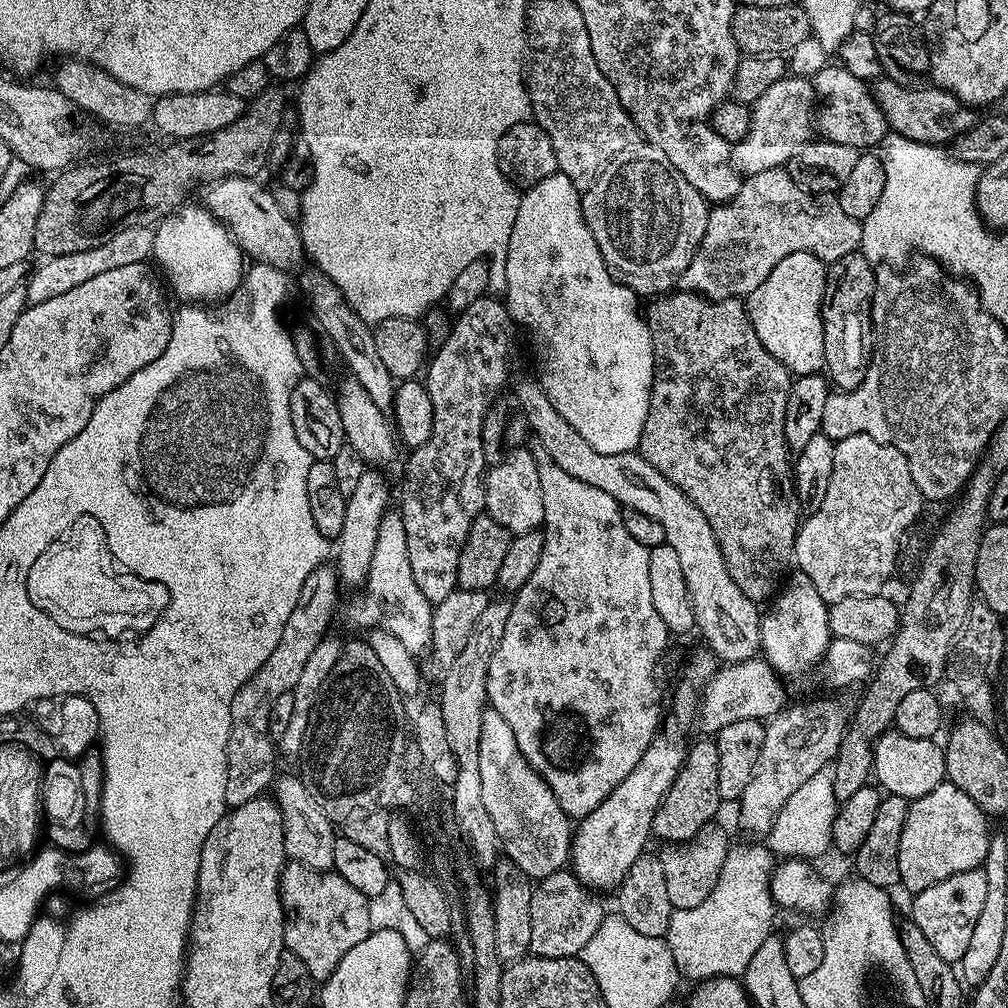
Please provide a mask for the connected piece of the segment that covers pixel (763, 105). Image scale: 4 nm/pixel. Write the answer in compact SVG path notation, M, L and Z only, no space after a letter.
M788 74L783 80L774 82L774 86L770 86L770 90L751 105L752 121L748 133L732 145L732 163L736 169L750 177L762 174L762 170L784 168L787 160L795 161L813 135L817 104L818 97L811 79Z

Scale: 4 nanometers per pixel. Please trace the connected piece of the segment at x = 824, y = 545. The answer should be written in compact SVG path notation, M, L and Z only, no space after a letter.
M854 434L850 438L835 441L834 470L830 470L830 486L826 486L826 498L814 513L805 515L796 529L794 564L799 571L814 582L818 594L827 605L851 596L875 596L892 576L896 555L900 552L900 539L908 527L920 516L922 497L914 486L912 465L893 444L883 444L866 434Z

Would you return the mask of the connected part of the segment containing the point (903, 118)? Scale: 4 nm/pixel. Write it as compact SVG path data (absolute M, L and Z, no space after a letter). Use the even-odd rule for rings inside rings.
M887 78L871 85L872 97L878 102L889 129L902 138L923 144L947 145L978 123L977 109L963 104L957 96L935 86L909 86Z

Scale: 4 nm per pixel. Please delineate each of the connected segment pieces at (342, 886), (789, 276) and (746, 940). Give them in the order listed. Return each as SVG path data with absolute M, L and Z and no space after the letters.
M288 860L280 875L280 897L282 898L282 906L284 907L284 947L287 951L298 954L298 958L302 958L302 962L306 962L306 970L310 970L313 981L323 982L328 980L330 974L334 974L338 962L342 962L342 958L346 958L346 954L350 954L350 950L354 950L354 946L358 946L358 942L362 942L362 938L366 938L373 932L370 924L369 897L364 896L362 890L354 890L354 886L350 886L350 882L346 882L346 878L342 878L340 873L335 870L319 872L297 860Z
M809 252L786 254L770 278L746 297L748 317L758 334L758 342L770 350L793 377L820 372L824 368L824 339L820 303L824 297L825 261Z
M760 842L748 843L752 844L734 844L729 847L718 882L701 905L673 909L665 940L672 950L679 977L683 979L699 982L710 976L741 977L747 971L755 951L772 934L776 903L771 894L770 880L776 860L767 845Z

